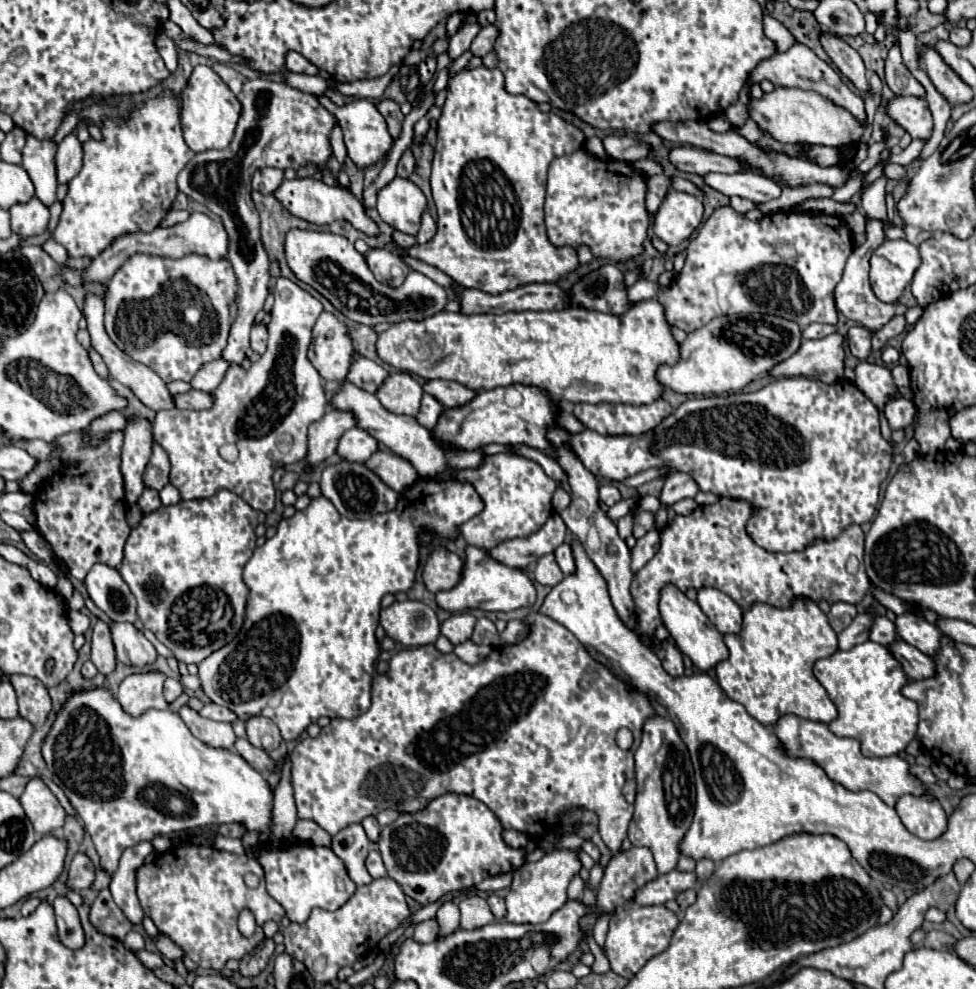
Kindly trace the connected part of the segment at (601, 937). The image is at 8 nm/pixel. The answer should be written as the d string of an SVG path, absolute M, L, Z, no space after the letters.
M602 917L602 919L594 925L594 941L600 945L600 949L604 949L606 933L608 933L608 917Z

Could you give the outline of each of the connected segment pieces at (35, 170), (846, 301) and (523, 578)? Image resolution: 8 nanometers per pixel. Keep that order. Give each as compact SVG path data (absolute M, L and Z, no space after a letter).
M34 135L26 137L26 147L22 151L22 167L28 171L34 187L36 197L44 205L52 205L56 201L56 143L54 139L36 139Z
M868 217L866 219L866 241L852 251L848 263L846 263L846 269L844 269L844 275L842 275L842 281L836 285L836 291L834 291L834 299L836 299L836 307L842 315L846 315L848 319L854 319L858 323L862 323L864 327L868 329L882 329L894 315L901 315L906 313L909 309L906 305L898 303L898 305L886 305L882 303L870 283L868 283L868 271L870 271L870 255L874 253L874 249L878 249L882 243L884 243L884 231L886 231L886 223L880 221L880 219L872 219Z
M468 547L464 563L464 573L460 583L450 591L440 591L436 603L446 611L464 611L464 609L484 609L484 611L514 611L518 607L534 605L534 583L530 581L524 569L508 567L490 557L486 549Z

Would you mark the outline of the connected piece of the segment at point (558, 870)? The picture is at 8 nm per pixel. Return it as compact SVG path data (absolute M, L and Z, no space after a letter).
M556 849L544 855L536 863L524 863L522 867L514 869L514 881L506 895L506 921L508 923L544 923L552 917L566 903L566 887L570 879L578 873L580 861L576 853L570 849Z

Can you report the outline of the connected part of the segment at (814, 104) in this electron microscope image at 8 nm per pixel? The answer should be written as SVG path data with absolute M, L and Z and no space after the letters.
M776 87L772 93L764 93L762 99L750 99L750 117L780 143L826 145L840 149L850 141L862 141L864 135L864 125L846 107L834 103L820 93L802 89Z

